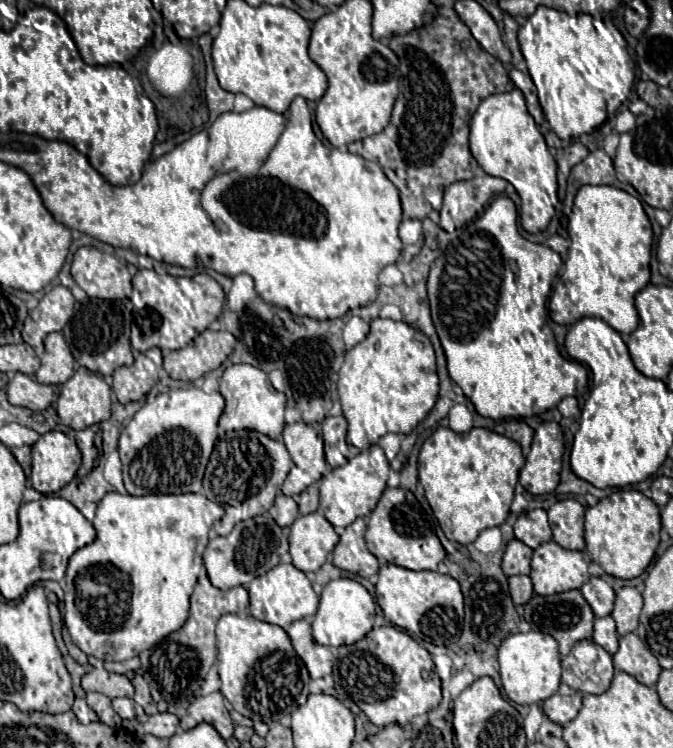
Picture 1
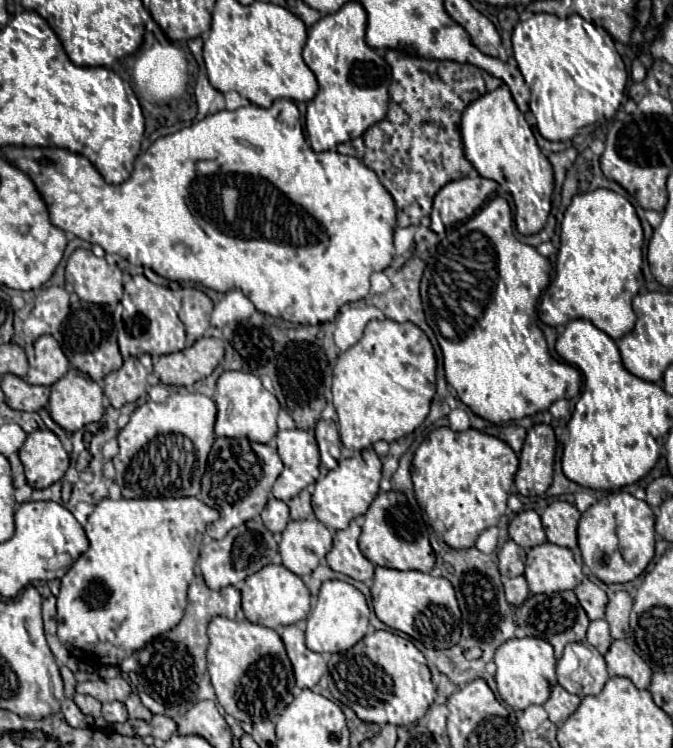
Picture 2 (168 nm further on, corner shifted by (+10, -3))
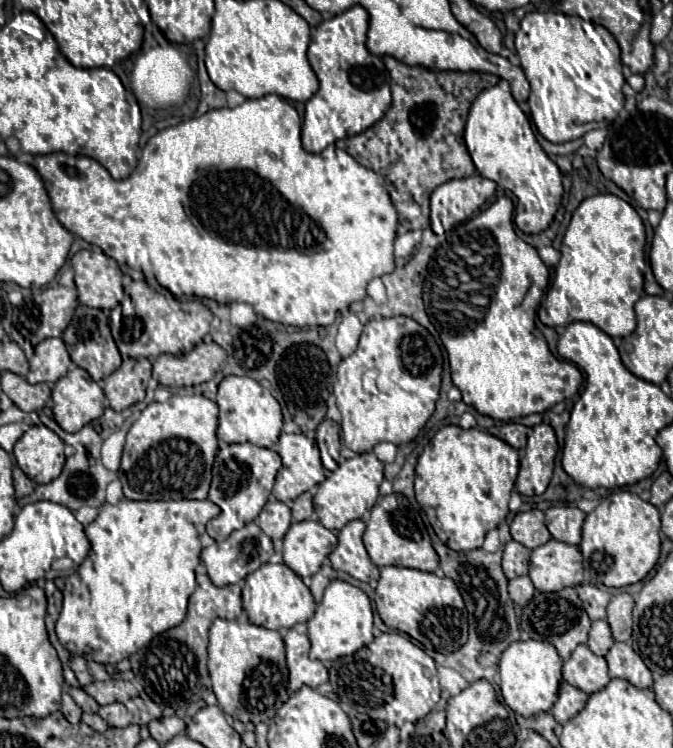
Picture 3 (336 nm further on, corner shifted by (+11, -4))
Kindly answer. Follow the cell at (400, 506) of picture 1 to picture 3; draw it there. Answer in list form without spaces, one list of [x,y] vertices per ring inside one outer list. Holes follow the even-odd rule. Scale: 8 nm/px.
[[[393,493],[393,495],[379,497],[375,507],[371,509],[371,519],[367,523],[363,543],[371,561],[377,567],[397,565],[397,567],[413,567],[419,571],[435,571],[439,567],[439,555],[431,545],[421,515],[411,507],[411,503],[403,495],[397,497]]]

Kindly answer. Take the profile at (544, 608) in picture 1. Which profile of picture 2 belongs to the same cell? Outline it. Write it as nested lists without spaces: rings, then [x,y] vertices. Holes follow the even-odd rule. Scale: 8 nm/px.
[[[572,590],[566,592],[556,592],[556,594],[536,594],[530,596],[522,606],[516,610],[516,624],[526,632],[526,636],[542,638],[552,644],[554,656],[560,658],[562,650],[570,642],[584,642],[586,638],[586,628],[590,624],[586,612],[582,612],[582,606],[578,604],[578,598],[574,596]]]

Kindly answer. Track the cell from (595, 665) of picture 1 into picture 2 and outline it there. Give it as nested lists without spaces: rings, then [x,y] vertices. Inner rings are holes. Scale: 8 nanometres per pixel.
[[[575,642],[565,647],[557,661],[557,682],[580,698],[590,694],[600,694],[604,682],[608,680],[604,658],[593,646]]]

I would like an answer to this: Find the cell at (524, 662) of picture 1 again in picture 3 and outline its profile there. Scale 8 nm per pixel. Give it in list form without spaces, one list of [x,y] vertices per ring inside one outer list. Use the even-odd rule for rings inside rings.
[[[515,641],[505,649],[499,661],[499,675],[501,675],[501,695],[505,703],[523,717],[533,717],[537,713],[549,711],[559,693],[561,683],[561,657],[553,645],[547,641]]]

